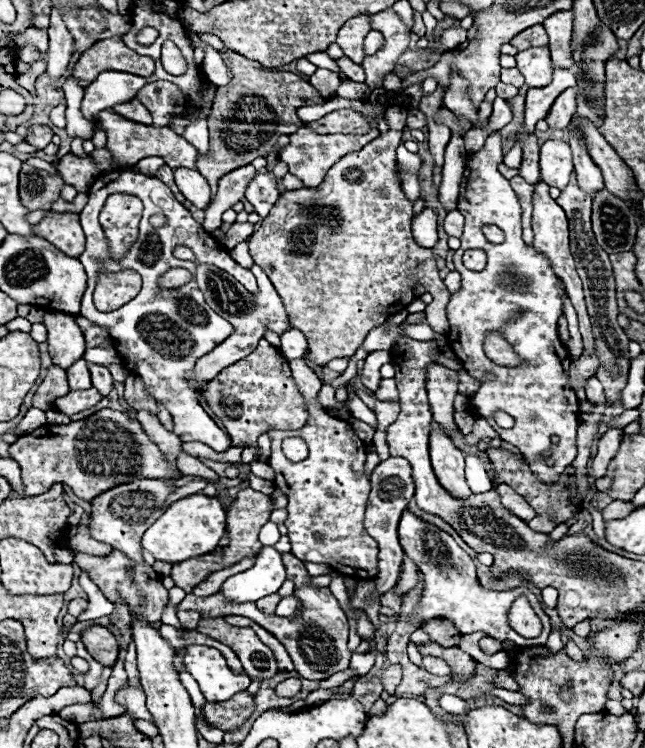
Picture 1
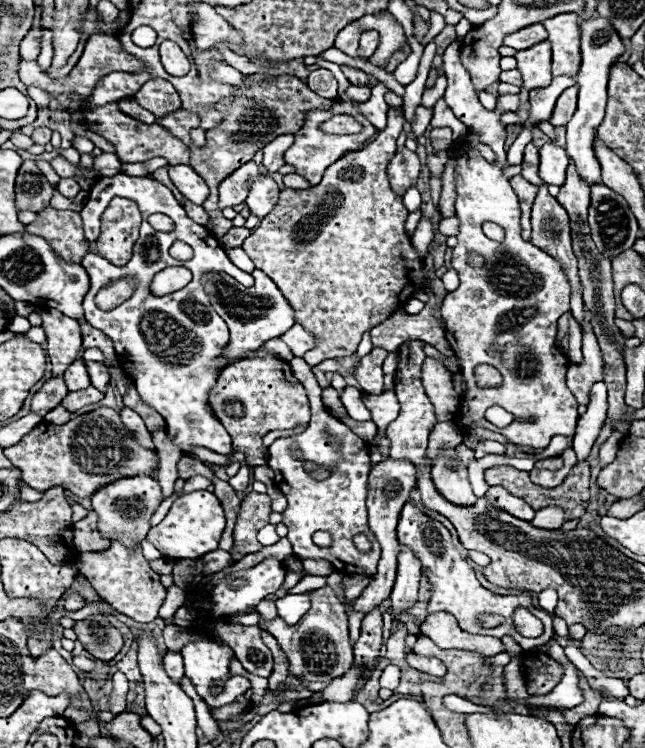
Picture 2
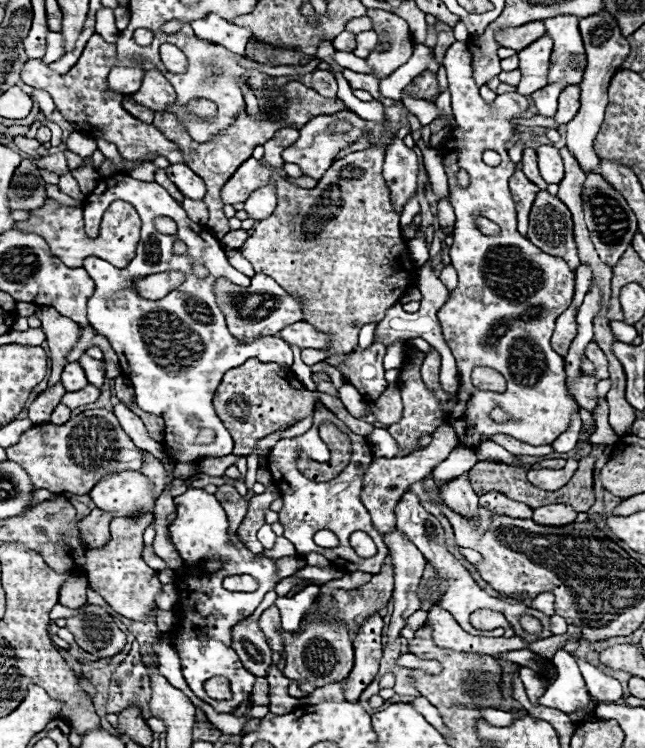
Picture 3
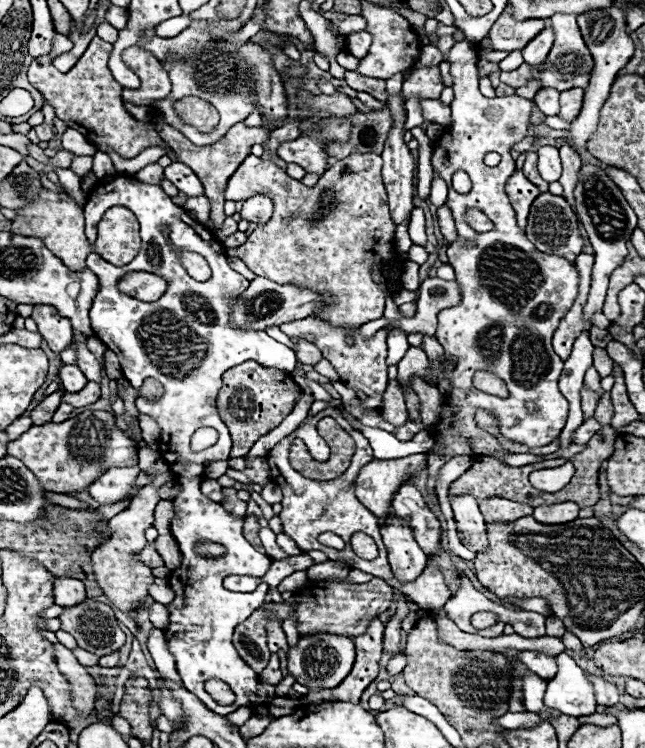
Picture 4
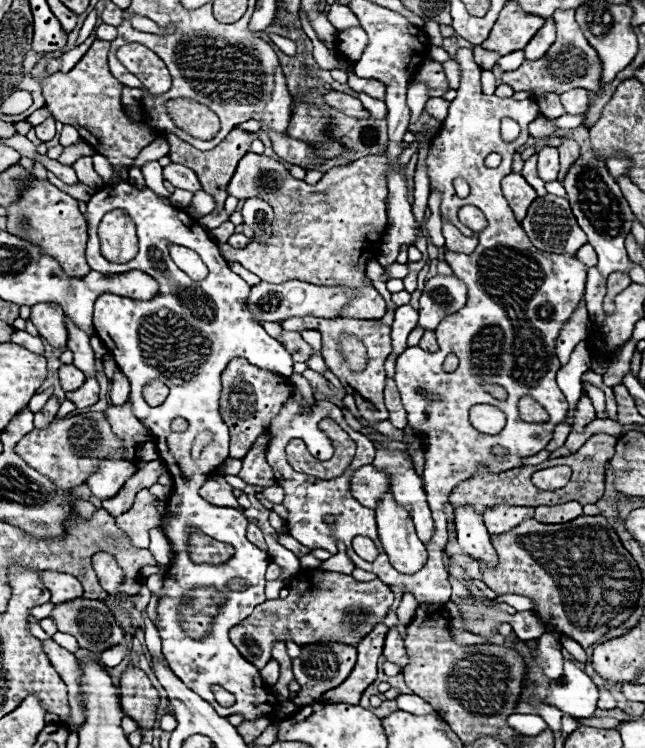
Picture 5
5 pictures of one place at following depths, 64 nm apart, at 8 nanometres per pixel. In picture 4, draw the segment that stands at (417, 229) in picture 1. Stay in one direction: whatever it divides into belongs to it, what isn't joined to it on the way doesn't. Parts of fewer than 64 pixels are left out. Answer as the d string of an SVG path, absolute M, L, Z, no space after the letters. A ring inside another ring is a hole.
M412 244L410 250L408 250L408 258L416 264L424 264L428 260L428 252L424 246L418 246L418 244Z

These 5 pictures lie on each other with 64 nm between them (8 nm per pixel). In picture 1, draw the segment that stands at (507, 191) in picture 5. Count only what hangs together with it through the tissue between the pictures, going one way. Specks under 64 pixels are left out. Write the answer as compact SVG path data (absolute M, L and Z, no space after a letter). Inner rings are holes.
M514 176L510 180L514 192L518 194L520 198L520 204L522 204L522 238L528 246L534 244L534 238L532 238L532 228L530 228L530 218L532 218L532 194L534 194L534 186L524 182L524 178L520 176Z

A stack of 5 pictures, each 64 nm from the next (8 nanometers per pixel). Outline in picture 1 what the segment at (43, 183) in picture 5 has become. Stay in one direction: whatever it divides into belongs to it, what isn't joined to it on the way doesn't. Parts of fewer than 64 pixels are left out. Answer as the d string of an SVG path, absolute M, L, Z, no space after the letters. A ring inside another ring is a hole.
M46 212L46 218L34 226L34 232L72 258L78 258L84 250L84 232L78 214Z

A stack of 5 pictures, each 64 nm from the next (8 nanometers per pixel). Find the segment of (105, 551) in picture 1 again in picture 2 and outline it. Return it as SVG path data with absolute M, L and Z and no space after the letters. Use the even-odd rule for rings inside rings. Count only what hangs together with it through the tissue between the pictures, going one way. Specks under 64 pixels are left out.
M90 512L84 520L74 524L74 546L78 548L78 552L102 552L110 548L110 540L98 534L94 512Z

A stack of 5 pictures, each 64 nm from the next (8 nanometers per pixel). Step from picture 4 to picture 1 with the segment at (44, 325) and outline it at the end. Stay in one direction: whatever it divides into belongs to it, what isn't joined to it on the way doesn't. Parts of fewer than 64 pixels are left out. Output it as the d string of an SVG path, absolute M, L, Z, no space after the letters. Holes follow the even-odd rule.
M46 312L44 324L48 328L48 352L52 362L70 368L86 352L86 338L72 316L62 312Z

